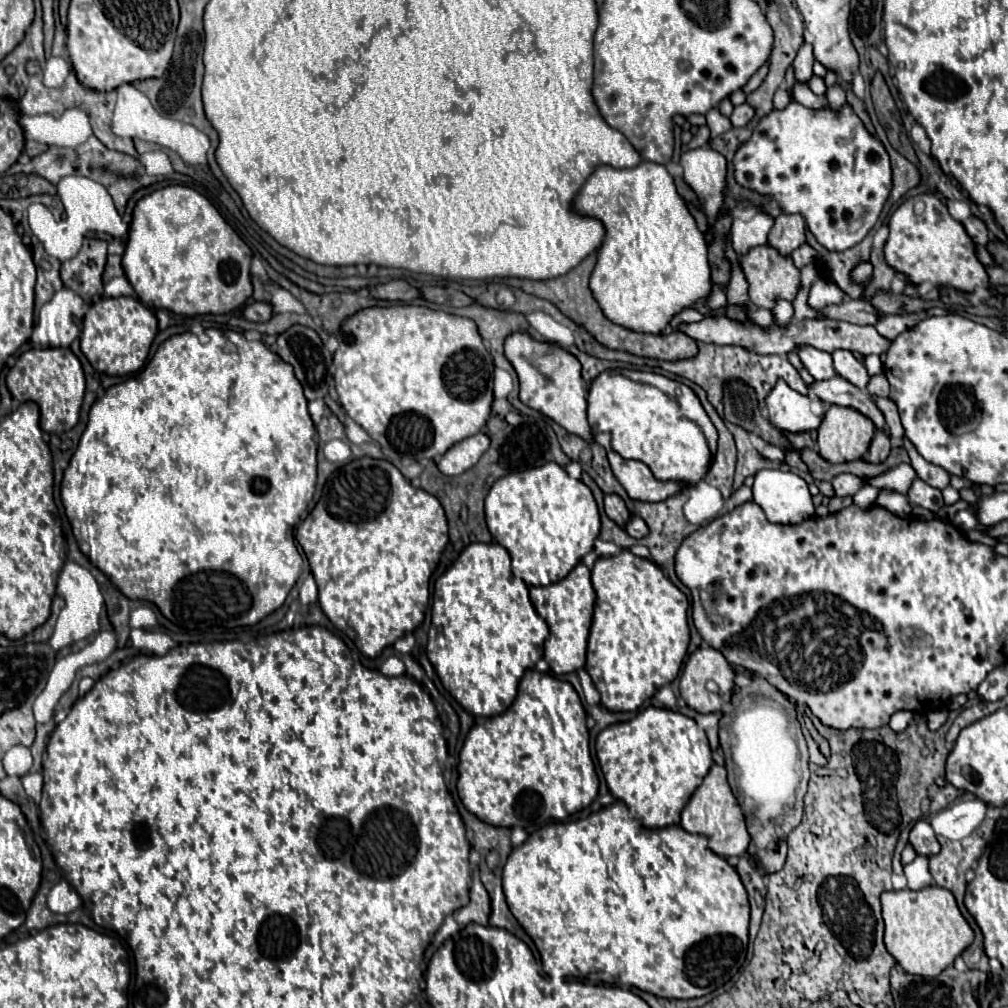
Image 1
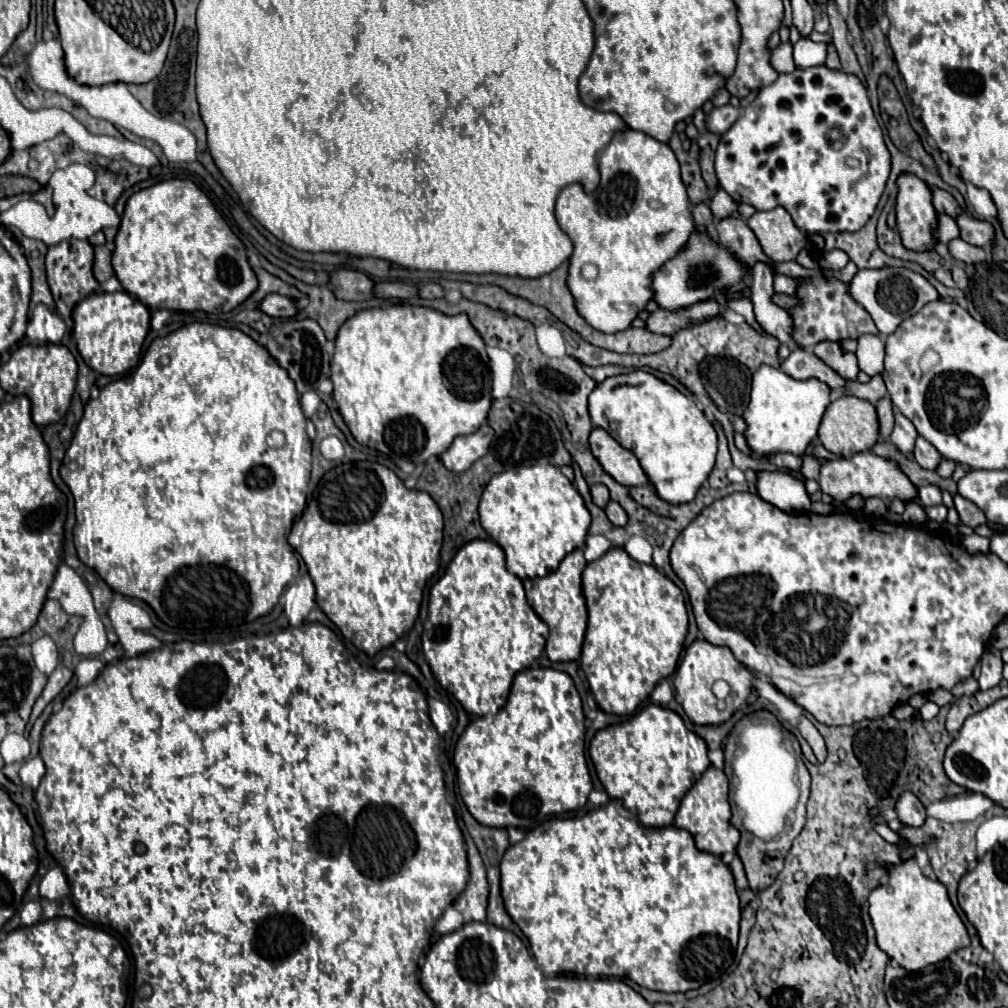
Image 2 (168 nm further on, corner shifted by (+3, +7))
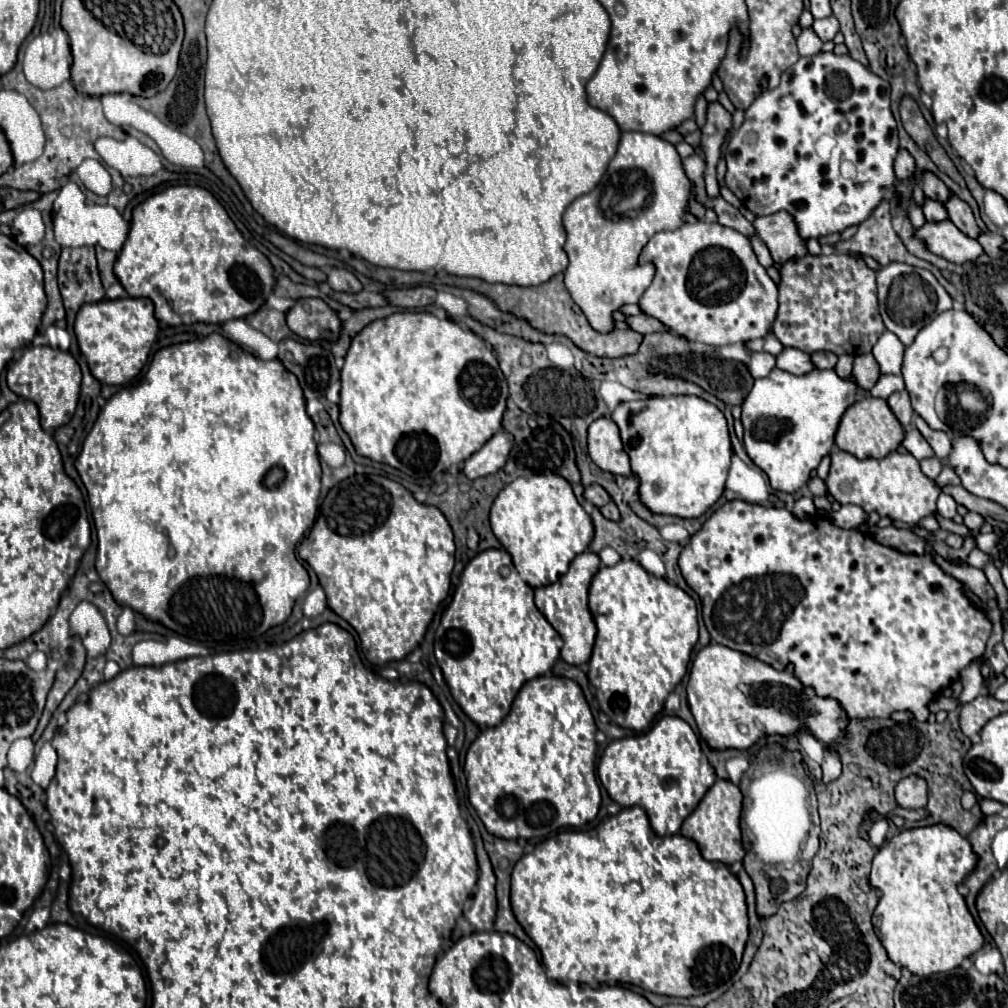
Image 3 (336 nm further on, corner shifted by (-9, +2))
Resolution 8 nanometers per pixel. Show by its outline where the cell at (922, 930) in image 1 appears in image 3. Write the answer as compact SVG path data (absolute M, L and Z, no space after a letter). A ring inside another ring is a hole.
M947 826L903 830L887 840L887 844L875 854L869 878L871 886L881 892L881 898L873 914L873 926L883 948L895 964L905 966L917 976L929 976L935 972L947 972L951 968L957 968L963 958L969 958L971 954L981 950L983 934L979 932L973 916L969 914L963 896L957 892L963 876L967 876L973 866L975 852L971 852L971 844L967 844L967 838L959 836Z

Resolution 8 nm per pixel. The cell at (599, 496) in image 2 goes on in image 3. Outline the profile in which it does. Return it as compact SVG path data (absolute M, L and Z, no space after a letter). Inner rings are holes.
M589 486L587 490L585 490L585 498L589 500L589 502L593 502L597 508L601 508L601 506L605 506L609 500L611 500L611 496L607 494L607 490L605 488L601 488L601 486Z

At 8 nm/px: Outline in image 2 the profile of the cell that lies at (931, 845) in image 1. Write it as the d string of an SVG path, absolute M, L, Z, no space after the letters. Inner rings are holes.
M903 791L903 795L899 795L899 799L895 803L895 811L897 811L901 823L911 825L911 827L921 827L927 817L925 807L911 791Z

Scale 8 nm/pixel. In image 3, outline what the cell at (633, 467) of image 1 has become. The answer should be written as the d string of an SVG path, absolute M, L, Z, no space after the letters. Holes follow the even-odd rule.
M607 416L595 420L589 428L589 456L605 472L627 478L635 476L629 464L629 456L623 450L619 428Z

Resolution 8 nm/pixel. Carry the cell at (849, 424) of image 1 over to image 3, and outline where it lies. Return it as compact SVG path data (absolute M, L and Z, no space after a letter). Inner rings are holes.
M865 396L863 400L855 402L853 406L849 406L839 422L837 434L835 434L835 444L837 448L841 448L843 452L849 452L857 458L883 458L889 452L893 452L901 440L903 440L903 426L899 424L899 420L895 418L895 414L891 412L891 408L887 406L885 400L881 398L873 398L873 396Z

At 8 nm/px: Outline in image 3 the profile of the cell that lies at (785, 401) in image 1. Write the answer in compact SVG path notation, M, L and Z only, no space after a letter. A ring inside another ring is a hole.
M773 368L769 376L755 380L747 400L743 402L745 450L749 458L769 476L775 490L795 492L805 486L821 458L835 446L835 430L843 412L855 404L857 386L841 380L835 370L813 370L805 376L795 376Z

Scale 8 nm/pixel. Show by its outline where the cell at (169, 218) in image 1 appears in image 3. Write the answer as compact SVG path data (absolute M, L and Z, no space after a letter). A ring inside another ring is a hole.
M169 186L133 210L129 236L115 262L115 276L129 296L149 298L154 304L155 318L171 326L195 322L221 324L249 316L265 304L275 284L269 260L259 250L247 246L225 208L201 186Z

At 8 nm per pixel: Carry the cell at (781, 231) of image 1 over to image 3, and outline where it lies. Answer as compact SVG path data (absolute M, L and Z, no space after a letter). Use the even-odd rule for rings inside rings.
M781 210L769 216L759 216L753 226L759 238L767 244L777 264L785 264L791 258L807 256L807 244L799 236L797 222L789 212Z

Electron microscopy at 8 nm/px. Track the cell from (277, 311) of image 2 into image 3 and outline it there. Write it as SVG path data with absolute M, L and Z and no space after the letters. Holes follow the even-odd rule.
M299 298L287 310L287 326L301 338L337 340L341 320L321 298Z

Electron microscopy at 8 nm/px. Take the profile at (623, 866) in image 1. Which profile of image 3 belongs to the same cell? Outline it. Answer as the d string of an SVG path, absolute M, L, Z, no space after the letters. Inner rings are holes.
M623 808L619 814L607 818L593 830L565 830L557 836L545 840L543 844L535 846L533 852L521 856L515 864L511 874L511 907L515 918L529 934L529 938L537 944L541 952L541 960L547 968L547 974L555 980L571 980L571 982L585 982L585 984L630 984L639 986L643 990L665 994L665 996L688 998L705 994L715 990L717 986L725 984L739 968L743 948L749 936L749 920L747 920L747 904L745 892L737 876L721 862L707 862L695 840L685 838L681 834L661 838L653 832L645 810L641 808Z

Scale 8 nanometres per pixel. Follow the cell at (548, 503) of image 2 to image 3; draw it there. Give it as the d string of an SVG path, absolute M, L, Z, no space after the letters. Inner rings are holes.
M539 474L507 484L491 506L491 528L511 554L519 576L533 588L559 580L571 560L585 552L593 540L593 520L577 502L571 484L563 476Z

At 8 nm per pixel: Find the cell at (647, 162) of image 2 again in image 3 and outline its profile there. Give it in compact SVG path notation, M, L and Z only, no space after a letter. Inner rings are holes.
M623 132L603 184L569 204L563 214L567 230L565 250L569 254L565 286L597 332L609 334L615 328L613 312L625 304L639 304L639 298L655 276L655 266L649 262L639 264L639 254L653 234L677 230L685 224L689 196L691 180L673 144L645 132ZM613 188L627 194L619 200L619 216L605 216L601 200Z

